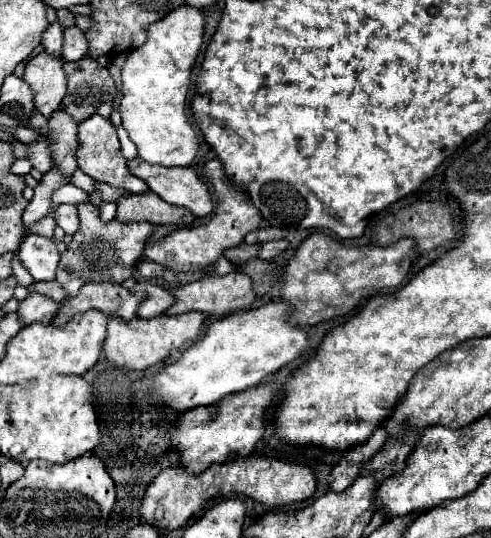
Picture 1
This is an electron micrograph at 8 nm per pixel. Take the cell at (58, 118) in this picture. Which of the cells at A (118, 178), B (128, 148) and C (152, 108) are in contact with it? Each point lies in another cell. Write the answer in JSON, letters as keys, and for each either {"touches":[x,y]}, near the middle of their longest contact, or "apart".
{"A":{"touches":[79,145]},"B":"apart","C":"apart"}

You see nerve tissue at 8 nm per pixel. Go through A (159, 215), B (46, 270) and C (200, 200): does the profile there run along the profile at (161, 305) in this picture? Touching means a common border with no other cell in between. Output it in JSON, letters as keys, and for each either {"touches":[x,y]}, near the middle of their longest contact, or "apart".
{"A":"apart","B":"apart","C":"apart"}

